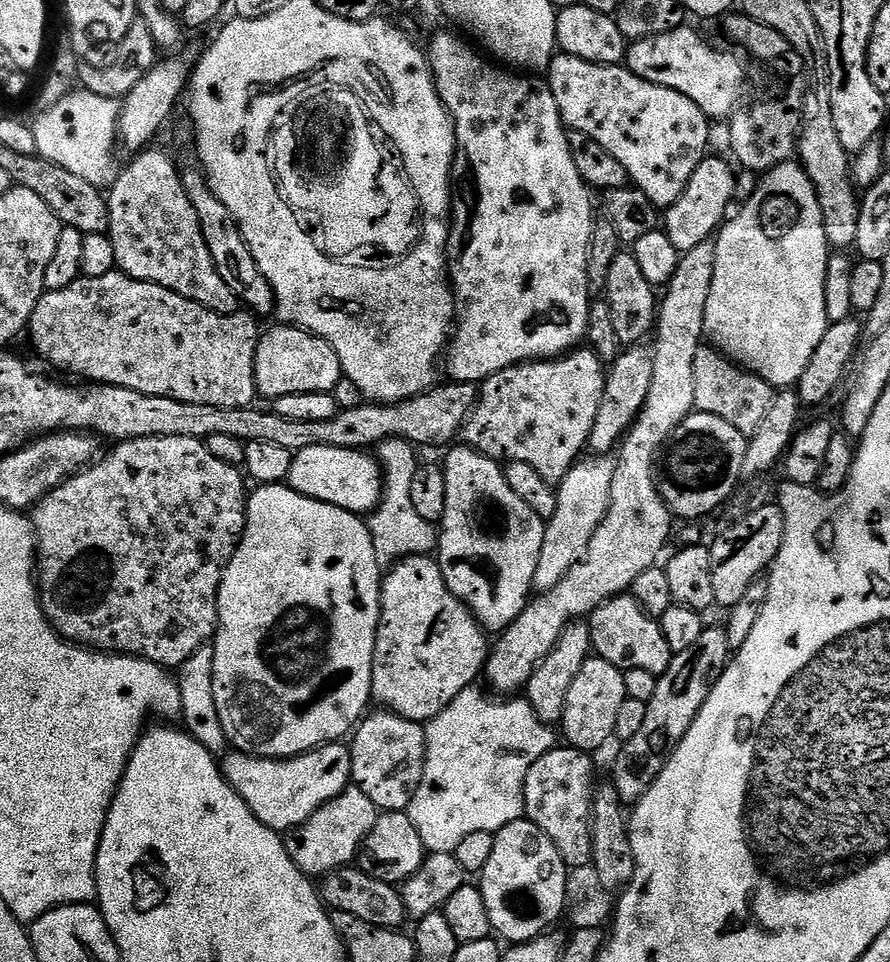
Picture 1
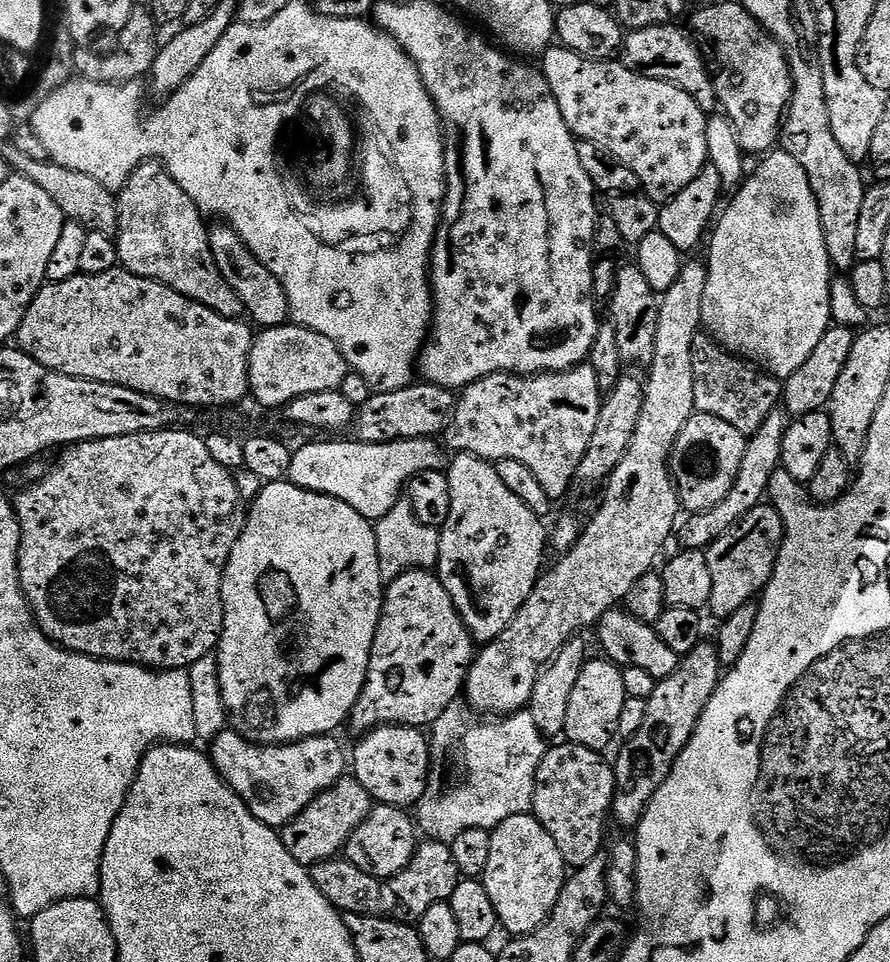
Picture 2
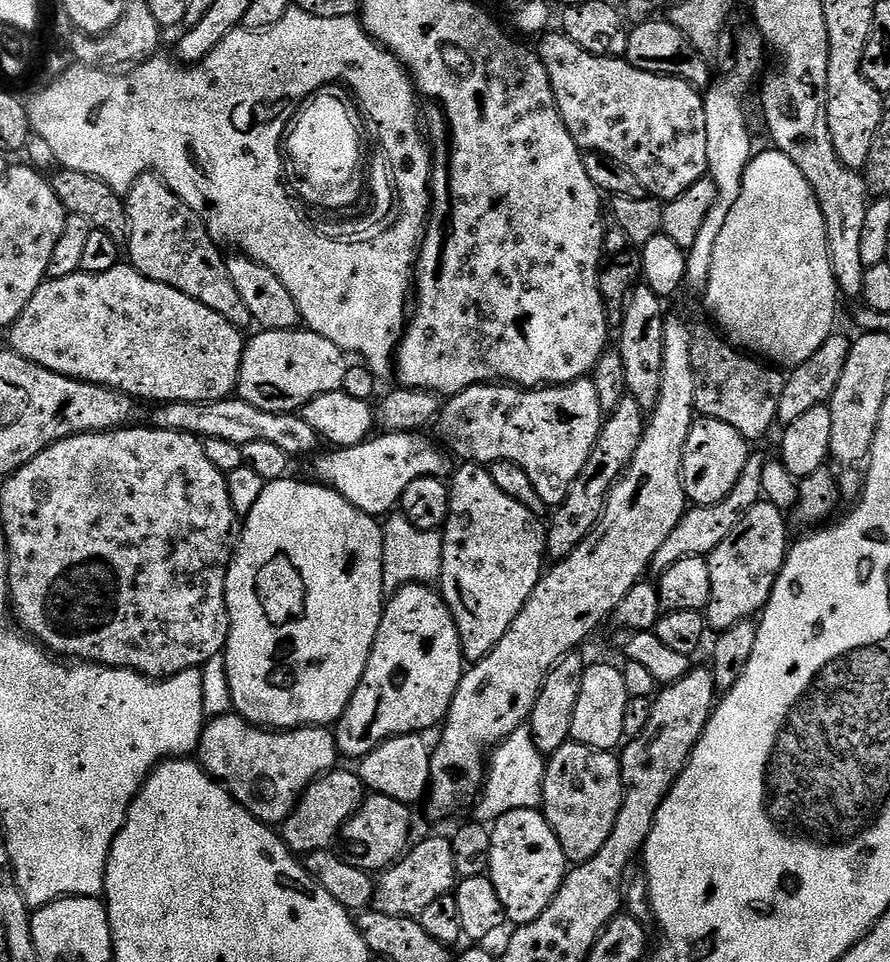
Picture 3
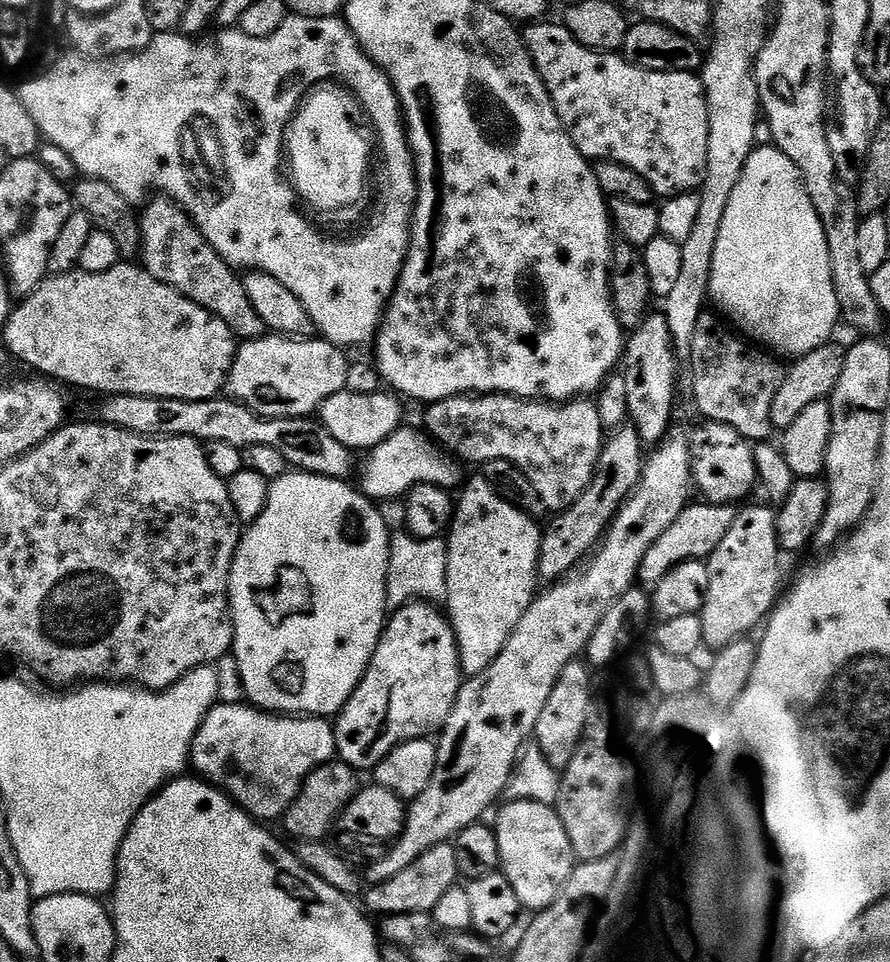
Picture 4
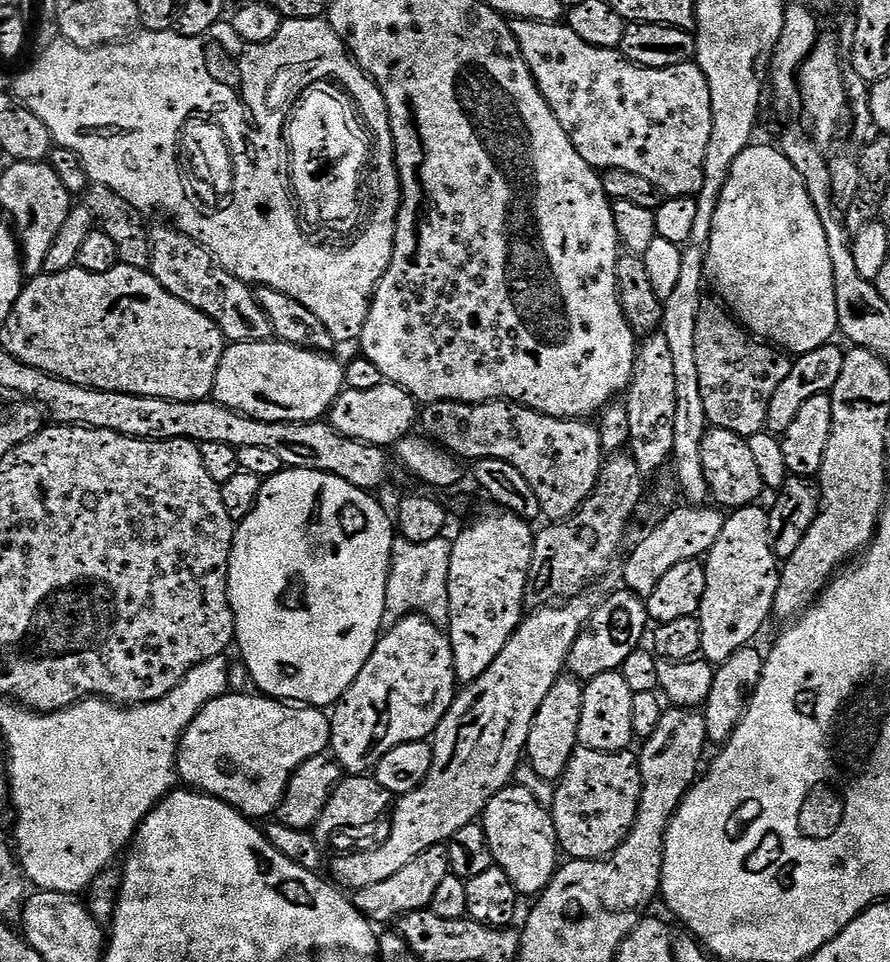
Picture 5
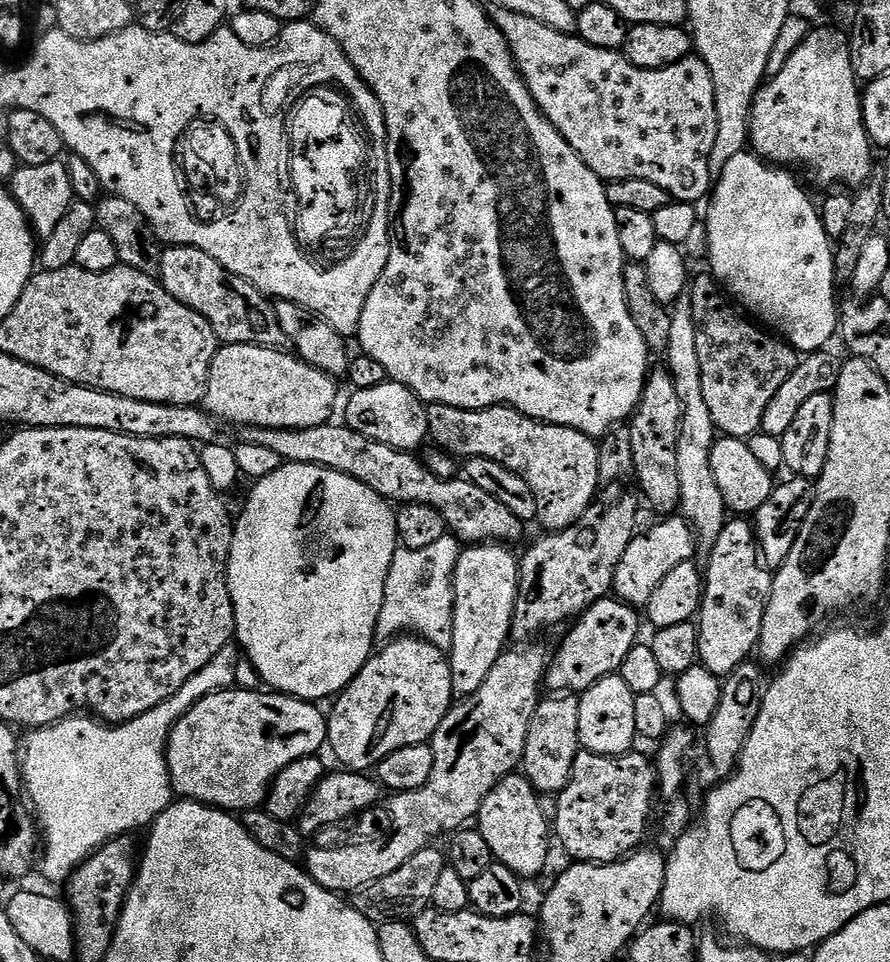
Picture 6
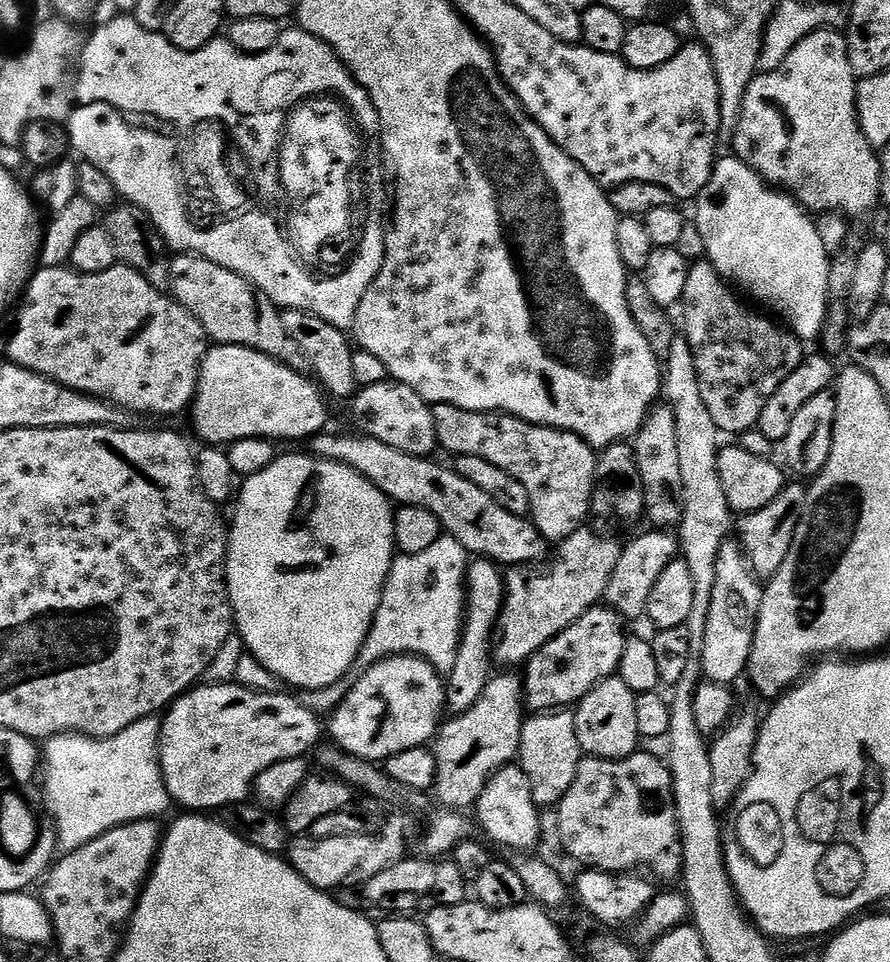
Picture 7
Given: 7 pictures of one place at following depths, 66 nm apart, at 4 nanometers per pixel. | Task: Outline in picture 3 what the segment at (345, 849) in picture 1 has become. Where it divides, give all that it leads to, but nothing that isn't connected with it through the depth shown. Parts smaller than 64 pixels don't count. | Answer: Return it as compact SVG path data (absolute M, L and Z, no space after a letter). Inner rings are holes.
M337 766L320 776L308 785L296 803L296 809L285 818L282 825L284 845L301 857L331 849L332 843L343 833L344 823L363 804L365 795L365 786L355 771L347 772L343 766Z

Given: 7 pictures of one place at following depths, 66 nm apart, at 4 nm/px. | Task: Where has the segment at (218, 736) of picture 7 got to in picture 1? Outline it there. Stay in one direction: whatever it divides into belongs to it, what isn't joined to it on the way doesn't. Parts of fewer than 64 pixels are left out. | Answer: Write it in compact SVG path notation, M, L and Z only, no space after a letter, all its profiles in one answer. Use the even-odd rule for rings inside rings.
M344 742L323 744L309 752L291 756L289 760L275 760L265 756L251 756L245 752L229 751L222 760L222 771L228 780L228 785L239 794L250 806L250 810L266 826L270 826L281 834L288 833L292 828L302 826L310 814L314 814L330 798L338 798L352 784L352 754L349 745Z

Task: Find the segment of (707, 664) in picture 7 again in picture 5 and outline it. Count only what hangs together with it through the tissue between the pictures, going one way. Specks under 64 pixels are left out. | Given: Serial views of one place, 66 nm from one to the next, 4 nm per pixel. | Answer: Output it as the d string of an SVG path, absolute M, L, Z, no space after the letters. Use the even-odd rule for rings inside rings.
M747 504L744 508L729 511L724 518L722 534L718 534L718 542L708 551L703 561L706 570L706 594L702 594L700 607L700 625L702 626L702 646L700 656L713 666L724 664L738 650L749 647L752 640L764 628L768 619L773 619L774 598L778 594L780 585L781 561L776 559L772 543L770 542L770 522L768 508L756 504Z

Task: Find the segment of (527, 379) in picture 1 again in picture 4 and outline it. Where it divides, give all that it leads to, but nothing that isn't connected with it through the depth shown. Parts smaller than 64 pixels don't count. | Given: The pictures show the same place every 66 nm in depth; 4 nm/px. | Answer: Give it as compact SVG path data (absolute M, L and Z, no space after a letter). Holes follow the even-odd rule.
M473 394L435 400L423 410L423 427L440 447L464 462L475 456L514 462L530 478L530 486L538 490L541 505L552 514L569 508L588 489L606 439L595 403L588 398L545 402L540 398Z

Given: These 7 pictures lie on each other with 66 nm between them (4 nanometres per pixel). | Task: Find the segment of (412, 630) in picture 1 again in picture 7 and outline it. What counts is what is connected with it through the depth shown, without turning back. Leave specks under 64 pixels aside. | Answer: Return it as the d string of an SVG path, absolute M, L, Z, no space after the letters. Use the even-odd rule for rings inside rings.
M391 656L377 664L365 667L353 688L344 693L344 700L331 713L331 743L343 752L349 752L363 760L383 762L402 750L425 747L435 737L446 716L446 680L436 667L420 656Z

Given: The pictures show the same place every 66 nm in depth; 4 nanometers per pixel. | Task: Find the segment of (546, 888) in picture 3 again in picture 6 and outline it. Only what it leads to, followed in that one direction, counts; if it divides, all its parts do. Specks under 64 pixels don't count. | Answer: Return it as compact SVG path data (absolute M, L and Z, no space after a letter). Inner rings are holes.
M513 774L504 776L486 794L486 798L480 807L478 817L478 830L482 838L486 838L486 843L490 845L493 857L499 863L504 864L510 870L514 870L517 876L527 878L527 876L536 876L548 864L548 836L550 840L550 820L544 817L544 808L540 805L541 797L538 795L532 784L523 776L523 774Z

